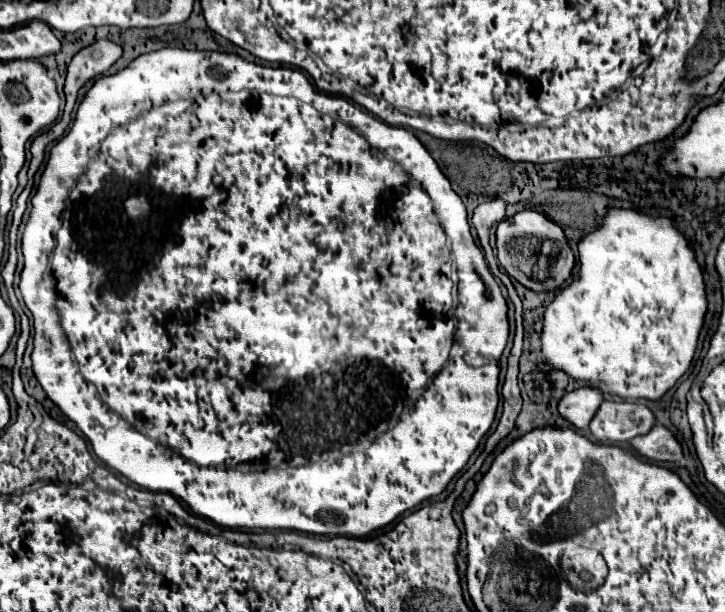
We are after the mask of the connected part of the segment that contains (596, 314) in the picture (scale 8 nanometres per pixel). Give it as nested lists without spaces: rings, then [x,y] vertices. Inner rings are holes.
[[[611,210],[605,216],[601,228],[597,228],[595,232],[581,238],[581,242],[579,242],[579,264],[581,266],[579,266],[577,278],[573,278],[573,282],[569,286],[559,290],[555,300],[545,310],[541,342],[543,342],[543,352],[545,352],[547,366],[565,370],[569,376],[573,376],[577,380],[601,380],[601,384],[605,384],[609,392],[613,392],[621,398],[647,398],[647,400],[661,398],[669,388],[675,386],[675,382],[689,368],[689,364],[693,360],[693,354],[695,354],[695,348],[697,348],[697,336],[699,336],[699,330],[703,326],[703,316],[707,312],[705,282],[703,282],[703,274],[701,274],[701,268],[695,260],[693,250],[683,240],[683,236],[679,236],[679,230],[669,220],[663,220],[663,218],[651,220],[651,216],[643,216],[635,210]]]

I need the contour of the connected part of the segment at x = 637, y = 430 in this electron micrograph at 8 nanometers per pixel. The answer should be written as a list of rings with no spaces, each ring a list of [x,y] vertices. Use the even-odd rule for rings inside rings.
[[[605,400],[589,424],[597,442],[629,442],[655,426],[655,414],[641,402]]]

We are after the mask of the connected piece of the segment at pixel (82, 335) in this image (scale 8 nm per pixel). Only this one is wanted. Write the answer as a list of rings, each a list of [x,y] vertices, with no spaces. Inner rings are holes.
[[[163,48],[163,50],[157,50],[157,52],[149,52],[149,54],[141,54],[141,56],[139,56],[139,58],[135,58],[135,60],[133,60],[133,62],[131,62],[131,64],[129,64],[129,66],[127,66],[127,68],[123,68],[123,70],[121,70],[121,72],[117,72],[117,74],[111,74],[111,76],[103,76],[103,78],[99,78],[99,80],[97,80],[97,82],[95,82],[95,84],[93,84],[93,86],[91,86],[91,88],[89,88],[89,92],[87,92],[87,94],[85,94],[85,98],[83,98],[83,102],[81,102],[81,104],[79,104],[79,108],[77,108],[77,116],[75,116],[75,122],[73,122],[73,126],[71,126],[71,128],[69,128],[69,132],[67,132],[67,134],[65,134],[65,136],[63,136],[63,138],[61,138],[61,140],[59,140],[59,142],[57,142],[57,144],[55,144],[55,146],[53,146],[53,148],[51,148],[51,154],[49,154],[49,160],[47,160],[47,166],[45,166],[45,172],[43,172],[43,176],[41,176],[41,182],[39,182],[39,188],[37,188],[37,194],[35,194],[35,196],[33,196],[33,200],[31,200],[31,202],[33,202],[33,210],[31,210],[31,212],[37,212],[37,218],[33,218],[33,216],[35,216],[35,214],[31,214],[31,216],[29,216],[29,222],[27,222],[27,226],[25,226],[25,234],[23,234],[23,240],[21,240],[21,242],[23,242],[23,256],[25,256],[25,268],[23,268],[23,272],[21,272],[21,282],[19,282],[19,290],[21,290],[21,294],[23,294],[23,300],[25,300],[25,304],[27,304],[27,308],[29,308],[29,310],[31,310],[31,314],[33,314],[33,330],[35,330],[35,332],[33,332],[33,354],[31,354],[31,360],[33,360],[33,372],[35,372],[35,378],[37,378],[37,380],[39,380],[39,384],[41,384],[41,386],[43,386],[43,390],[45,390],[45,392],[47,392],[47,396],[49,396],[49,398],[51,398],[51,400],[53,400],[53,402],[55,402],[55,404],[57,404],[57,406],[59,406],[59,408],[61,408],[61,410],[63,410],[63,414],[65,414],[65,416],[67,416],[67,418],[71,418],[71,420],[73,420],[73,422],[75,422],[75,424],[77,424],[77,426],[79,426],[79,430],[81,430],[81,432],[83,432],[83,434],[85,434],[85,436],[87,436],[87,440],[89,440],[89,442],[91,442],[91,446],[93,446],[93,452],[95,452],[95,454],[97,454],[97,456],[99,456],[99,458],[101,458],[101,460],[103,460],[103,462],[105,462],[105,464],[107,464],[107,466],[109,466],[109,468],[113,468],[113,470],[117,470],[117,472],[121,472],[121,474],[123,474],[123,476],[125,476],[125,478],[127,478],[127,480],[131,480],[131,482],[133,482],[133,484],[137,484],[137,486],[141,486],[141,488],[147,488],[147,490],[153,490],[153,492],[169,492],[169,494],[175,494],[175,496],[177,496],[177,498],[181,498],[181,500],[183,500],[183,502],[185,502],[185,504],[187,504],[187,506],[189,506],[189,508],[191,508],[191,510],[193,510],[193,512],[195,512],[195,514],[199,514],[199,516],[203,516],[203,518],[209,518],[209,520],[213,520],[213,522],[215,522],[215,524],[219,524],[219,526],[227,526],[227,528],[241,528],[241,530],[297,530],[297,532],[303,532],[303,534],[315,534],[315,536],[335,536],[335,534],[345,534],[345,536],[353,536],[353,538],[361,538],[361,536],[367,536],[367,534],[369,534],[369,532],[373,532],[373,530],[377,530],[377,528],[383,528],[383,526],[387,526],[387,524],[391,524],[391,522],[393,522],[393,520],[395,520],[395,518],[397,518],[397,516],[401,516],[401,514],[403,514],[403,512],[407,512],[407,510],[411,510],[411,508],[415,508],[415,506],[417,506],[417,504],[419,504],[419,502],[423,502],[423,500],[427,500],[427,498],[431,498],[431,496],[437,496],[437,494],[441,494],[441,492],[443,492],[443,490],[445,490],[445,486],[447,486],[447,484],[449,484],[449,482],[451,482],[451,478],[453,478],[453,476],[455,476],[455,474],[457,474],[457,472],[459,472],[459,470],[461,470],[461,468],[463,468],[463,466],[465,466],[465,464],[467,464],[467,460],[469,460],[469,456],[471,456],[471,454],[473,454],[473,450],[475,450],[475,448],[477,448],[477,444],[479,444],[479,442],[481,442],[481,438],[483,438],[483,436],[485,436],[485,434],[487,434],[487,432],[489,432],[489,428],[491,428],[491,424],[493,424],[493,420],[495,420],[495,412],[497,412],[497,404],[499,404],[499,394],[497,394],[497,384],[499,384],[499,358],[501,358],[501,354],[503,354],[503,350],[505,350],[505,344],[507,344],[507,338],[509,338],[509,318],[507,318],[507,300],[505,300],[505,298],[503,298],[503,294],[501,294],[501,288],[499,288],[499,284],[497,284],[497,280],[495,280],[495,278],[493,278],[493,274],[491,274],[491,272],[489,272],[489,268],[487,268],[487,262],[485,262],[485,258],[483,258],[483,252],[481,252],[481,248],[479,248],[479,246],[477,246],[477,244],[475,244],[475,238],[473,238],[473,234],[471,234],[471,226],[469,226],[469,220],[467,220],[467,208],[465,208],[465,204],[463,204],[463,200],[461,200],[461,198],[459,198],[459,194],[457,194],[457,192],[455,192],[455,190],[453,190],[453,188],[451,188],[451,184],[449,184],[449,180],[447,180],[447,178],[445,178],[445,176],[443,176],[443,172],[441,172],[441,170],[439,170],[439,166],[437,166],[437,162],[435,162],[435,160],[433,160],[433,158],[431,158],[431,154],[429,154],[429,152],[427,152],[427,150],[425,150],[425,146],[423,146],[423,144],[421,144],[421,142],[419,142],[419,140],[417,140],[417,138],[415,138],[415,136],[413,136],[413,134],[411,134],[411,132],[409,132],[409,130],[405,130],[405,128],[395,128],[395,126],[389,126],[389,124],[385,124],[385,122],[381,122],[381,120],[379,120],[379,118],[375,118],[375,116],[371,116],[371,114],[369,114],[369,112],[365,112],[365,110],[363,110],[363,108],[361,108],[361,106],[357,106],[357,104],[355,104],[355,102],[351,102],[351,100],[347,100],[347,98],[343,98],[343,96],[333,96],[333,94],[325,94],[325,92],[319,92],[319,90],[317,90],[317,88],[315,88],[315,86],[313,86],[313,84],[311,84],[311,82],[309,82],[309,80],[307,80],[307,76],[305,76],[305,74],[303,74],[303,72],[299,72],[299,70],[295,70],[295,68],[287,68],[287,66],[281,66],[281,68],[269,68],[269,66],[259,66],[259,64],[253,64],[253,62],[247,62],[247,60],[243,60],[243,58],[241,58],[241,56],[237,56],[237,54],[229,54],[229,52],[205,52],[205,50],[185,50],[185,48]],[[97,160],[101,160],[101,166],[109,166],[109,168],[107,168],[107,170],[109,170],[109,172],[107,172],[107,174],[105,174],[105,176],[109,176],[109,178],[111,178],[111,176],[113,176],[113,178],[111,178],[111,192],[109,192],[109,178],[101,178],[101,172],[99,172],[99,166],[97,166]],[[51,212],[59,212],[59,214],[61,214],[61,212],[63,212],[63,214],[61,214],[61,228],[59,228],[59,230],[57,230],[57,234],[55,234],[55,248],[53,248],[53,258],[51,258],[51,260],[49,260],[49,254],[51,254],[51,232],[53,232],[53,228],[51,228],[51,224],[49,224],[49,226],[45,226],[45,228],[43,228],[43,222],[41,222],[41,220],[43,220],[43,218],[39,218],[39,216],[51,216]],[[453,264],[455,264],[455,268],[457,268],[457,276],[459,276],[459,284],[457,284],[457,292],[459,292],[459,304],[458,304],[458,305],[457,305],[457,307],[456,307],[456,309],[455,309],[455,312],[454,312],[454,314],[453,314],[453,310],[451,310],[451,308],[453,308],[453,296],[451,296],[451,288],[453,288],[453,280],[451,280],[451,274],[453,274]],[[465,354],[469,354],[469,360],[471,360],[471,362],[469,362],[469,364],[467,364],[467,362],[465,362]],[[323,362],[325,362],[325,364],[329,364],[329,368],[327,368],[327,370],[325,370],[325,368],[319,368],[319,364],[323,364]]]

